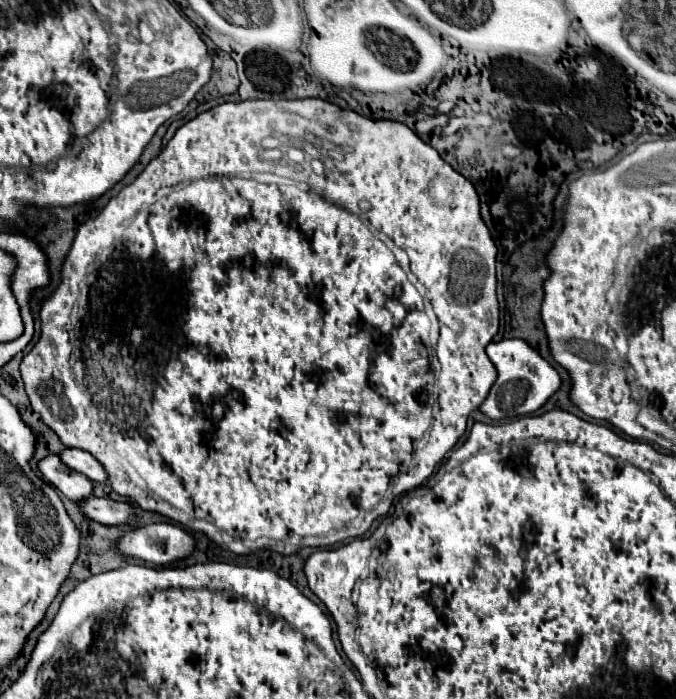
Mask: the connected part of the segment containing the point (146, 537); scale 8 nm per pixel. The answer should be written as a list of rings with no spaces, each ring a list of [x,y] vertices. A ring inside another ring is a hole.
[[[150,523],[128,531],[120,539],[118,551],[140,557],[152,565],[168,565],[190,557],[196,551],[196,539],[178,525]]]

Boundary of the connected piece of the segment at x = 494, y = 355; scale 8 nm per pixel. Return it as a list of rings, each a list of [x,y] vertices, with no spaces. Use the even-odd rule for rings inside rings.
[[[502,339],[498,343],[488,343],[486,355],[492,361],[492,365],[496,367],[498,379],[494,381],[488,397],[484,399],[484,403],[478,409],[492,421],[506,421],[506,419],[514,419],[514,417],[522,417],[522,415],[538,411],[546,403],[546,399],[560,387],[562,381],[562,385],[566,385],[569,389],[567,382],[570,380],[570,375],[568,372],[560,367],[551,355],[550,361],[548,361],[548,357],[546,357],[547,361],[544,361],[538,355],[538,351],[534,351],[522,339]],[[552,366],[560,375],[552,369]],[[560,376],[562,381],[560,381]]]

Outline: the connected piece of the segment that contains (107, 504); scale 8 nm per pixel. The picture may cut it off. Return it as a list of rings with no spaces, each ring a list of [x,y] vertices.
[[[86,499],[86,503],[78,503],[86,517],[112,527],[122,527],[134,519],[134,509],[130,503],[118,503],[112,499]]]

